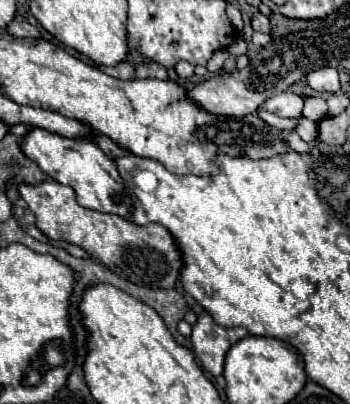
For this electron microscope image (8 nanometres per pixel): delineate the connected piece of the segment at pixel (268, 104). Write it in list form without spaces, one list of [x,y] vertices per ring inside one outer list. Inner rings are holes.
[[[282,92],[278,96],[272,96],[270,100],[266,100],[262,104],[264,110],[274,112],[276,116],[284,116],[284,118],[296,118],[302,114],[304,108],[304,100],[302,96],[294,94],[294,92]]]

